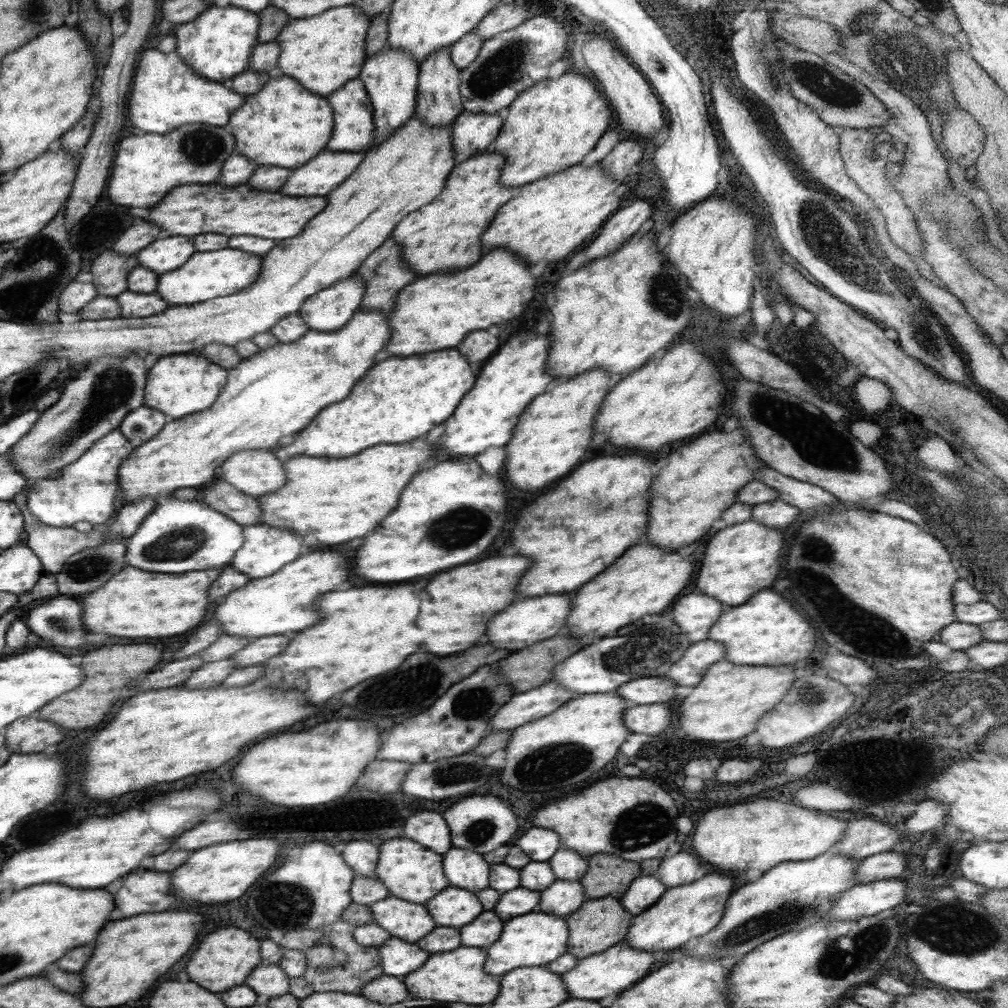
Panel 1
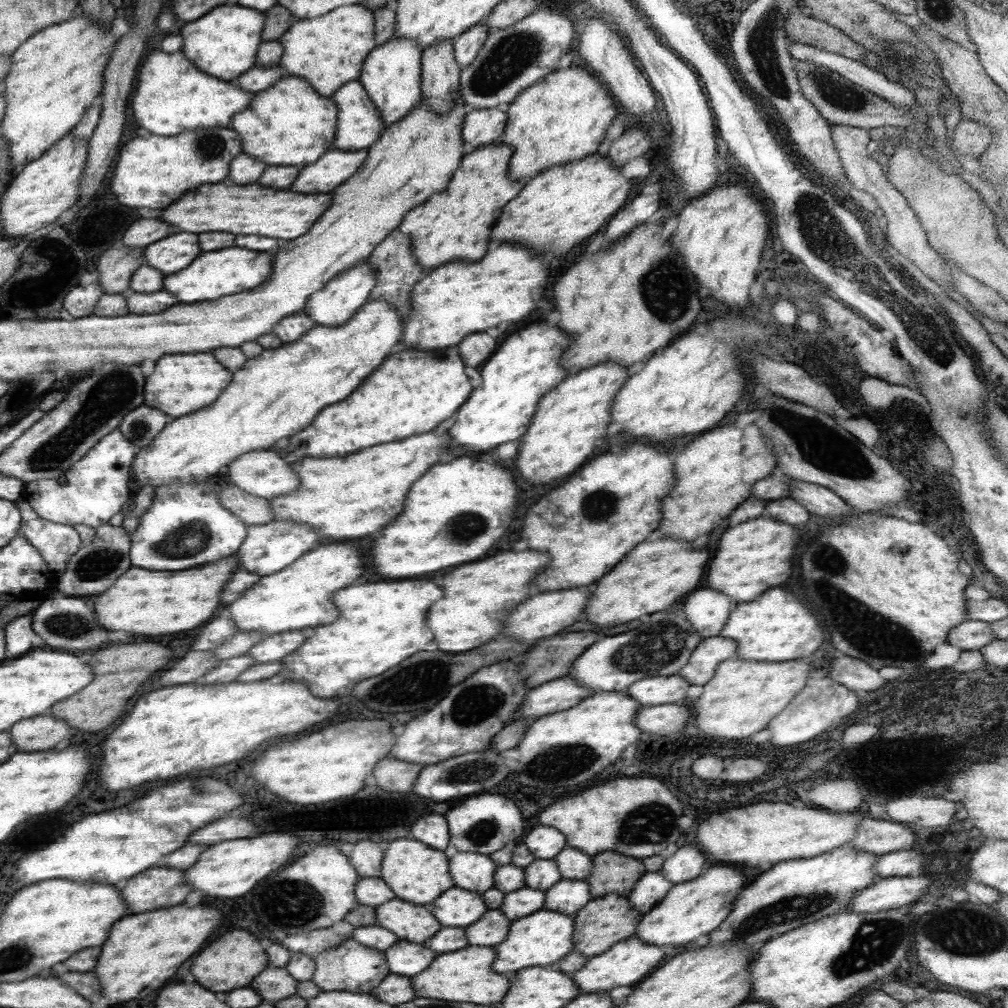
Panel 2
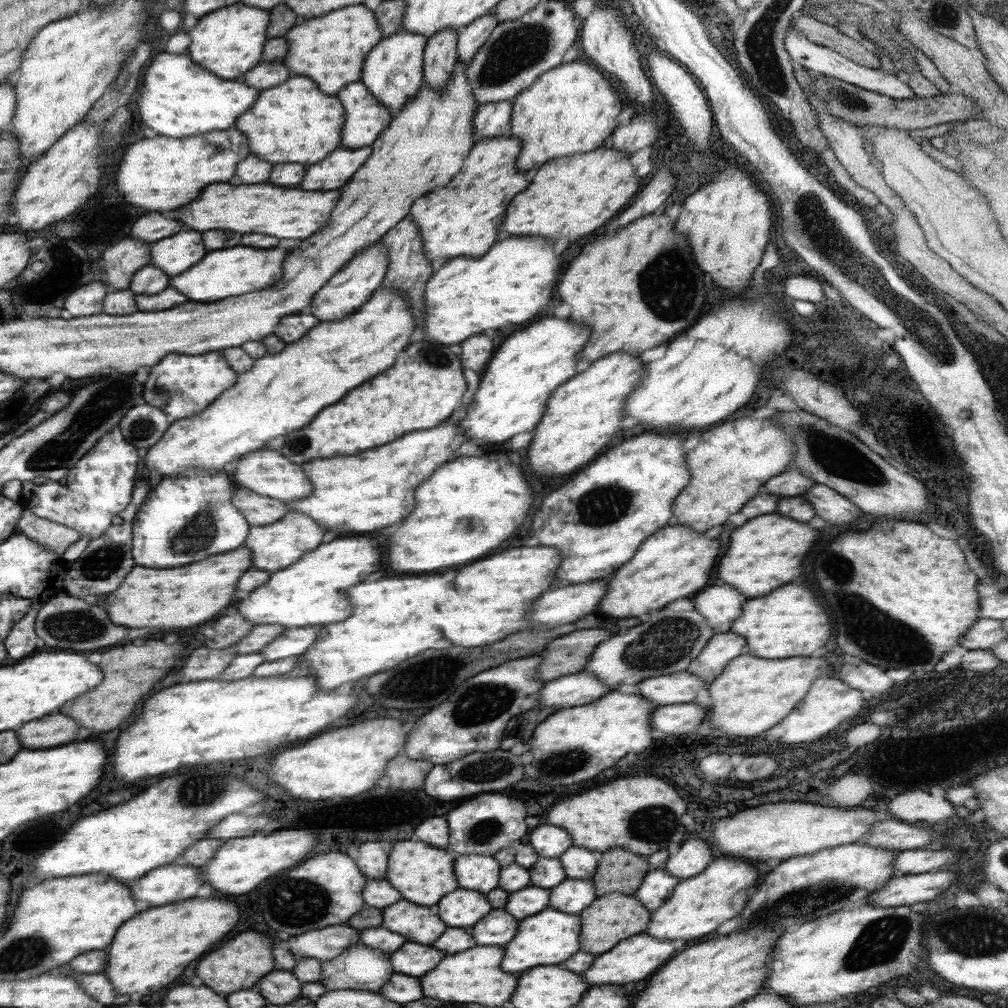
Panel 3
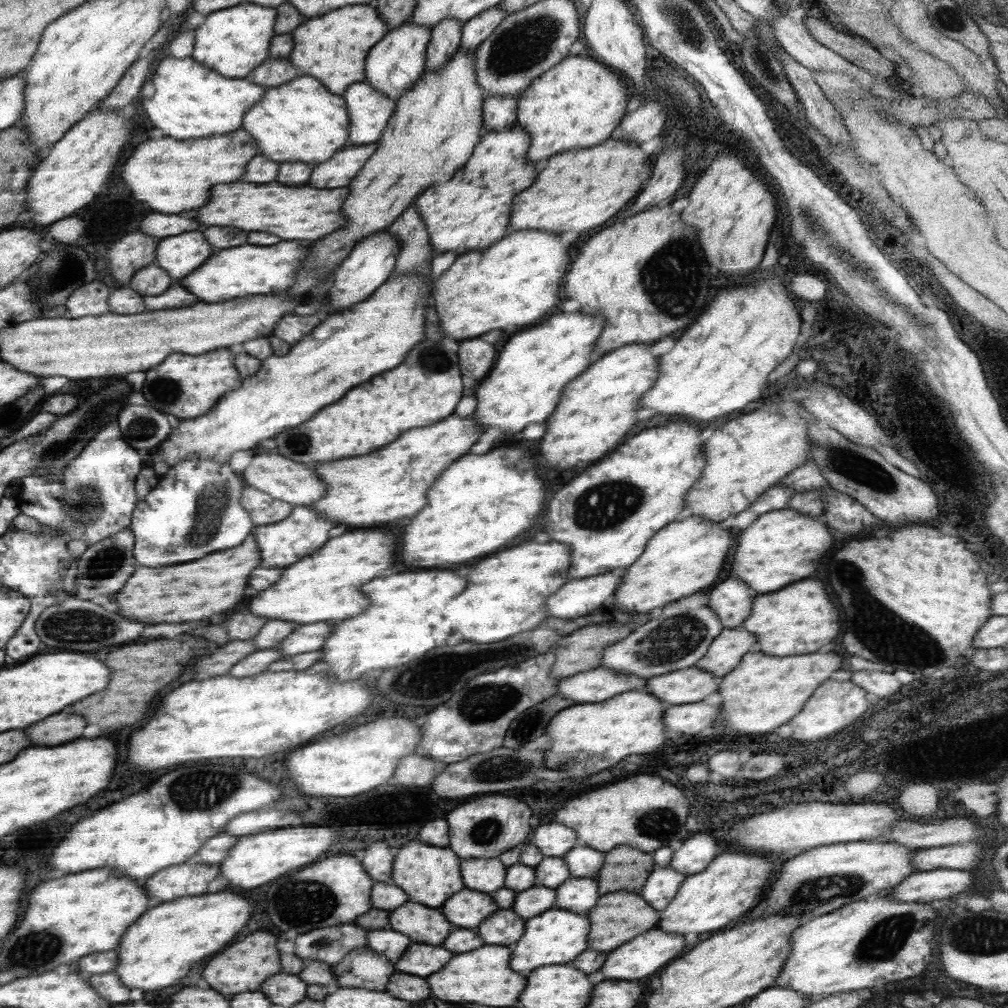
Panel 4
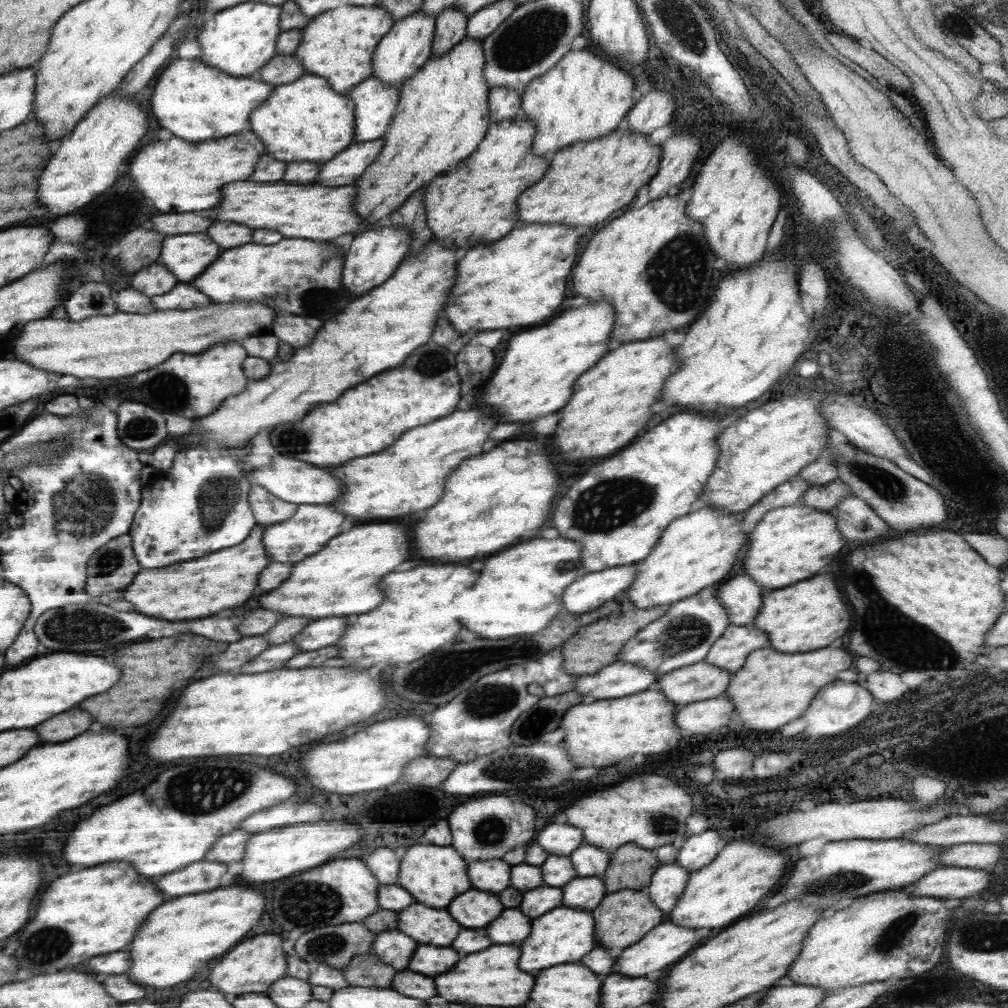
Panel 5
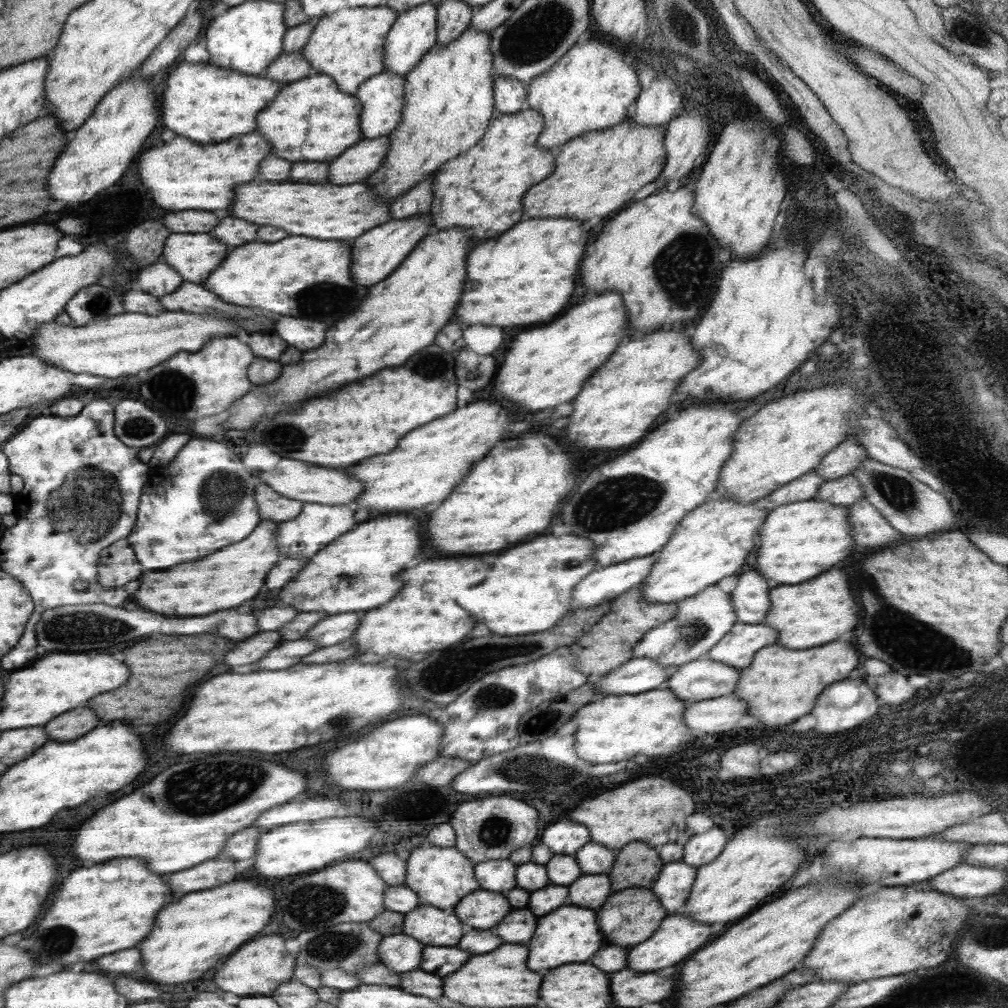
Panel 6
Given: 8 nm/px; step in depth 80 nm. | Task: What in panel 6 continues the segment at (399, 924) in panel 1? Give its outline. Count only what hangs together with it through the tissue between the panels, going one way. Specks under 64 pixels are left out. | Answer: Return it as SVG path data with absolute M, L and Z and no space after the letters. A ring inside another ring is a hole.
M420 905L404 914L403 932L422 944L456 946L467 926L452 910Z

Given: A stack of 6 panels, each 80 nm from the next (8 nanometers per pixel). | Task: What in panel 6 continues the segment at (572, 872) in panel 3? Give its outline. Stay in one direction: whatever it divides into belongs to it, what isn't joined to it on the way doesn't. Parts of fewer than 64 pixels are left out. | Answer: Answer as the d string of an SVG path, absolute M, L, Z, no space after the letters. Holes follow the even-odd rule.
M600 843L585 844L574 856L583 874L608 875L615 863L616 851Z

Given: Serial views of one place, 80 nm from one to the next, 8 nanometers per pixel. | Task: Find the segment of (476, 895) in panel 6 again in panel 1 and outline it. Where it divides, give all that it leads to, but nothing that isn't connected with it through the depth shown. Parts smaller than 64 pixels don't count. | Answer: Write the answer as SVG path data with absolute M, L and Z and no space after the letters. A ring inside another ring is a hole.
M448 886L438 896L434 896L426 904L426 908L438 926L454 928L470 924L478 914L482 914L482 904L478 896L454 886Z

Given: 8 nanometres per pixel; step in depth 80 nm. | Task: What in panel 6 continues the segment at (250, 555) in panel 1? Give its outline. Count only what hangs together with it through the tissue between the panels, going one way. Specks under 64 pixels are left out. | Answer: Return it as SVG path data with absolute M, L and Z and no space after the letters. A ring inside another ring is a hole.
M304 503L302 512L292 520L279 523L277 528L277 546L279 551L288 558L310 558L318 550L326 548L340 534L350 532L356 526L354 510L348 506L322 506L322 504Z

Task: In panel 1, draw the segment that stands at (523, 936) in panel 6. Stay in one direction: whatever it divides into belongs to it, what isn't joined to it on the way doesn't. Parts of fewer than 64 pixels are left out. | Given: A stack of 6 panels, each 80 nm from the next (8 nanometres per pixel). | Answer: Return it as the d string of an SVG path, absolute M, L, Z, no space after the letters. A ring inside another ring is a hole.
M482 912L474 922L468 926L462 926L462 944L466 946L490 946L494 944L502 934L502 920L492 912Z

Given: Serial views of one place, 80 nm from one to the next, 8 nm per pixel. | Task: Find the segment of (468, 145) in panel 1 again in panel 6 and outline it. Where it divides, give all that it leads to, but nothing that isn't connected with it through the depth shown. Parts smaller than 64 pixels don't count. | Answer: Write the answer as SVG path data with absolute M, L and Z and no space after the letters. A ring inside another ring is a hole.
M496 77L494 81L495 114L514 114L529 108L527 84L512 77Z

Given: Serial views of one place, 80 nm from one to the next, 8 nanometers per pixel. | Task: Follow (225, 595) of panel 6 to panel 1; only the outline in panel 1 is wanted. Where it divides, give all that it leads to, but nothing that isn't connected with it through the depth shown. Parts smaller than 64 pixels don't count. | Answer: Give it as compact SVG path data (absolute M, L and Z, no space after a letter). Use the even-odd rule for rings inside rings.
M126 566L120 574L116 574L110 582L104 584L98 592L90 592L82 598L86 604L86 624L90 624L90 632L96 634L112 634L112 636L126 636L126 638L158 638L158 636L174 636L186 630L196 628L208 614L208 588L220 576L222 568L218 570L202 570L202 572L184 572L184 574L158 574L158 572L144 572L140 568Z

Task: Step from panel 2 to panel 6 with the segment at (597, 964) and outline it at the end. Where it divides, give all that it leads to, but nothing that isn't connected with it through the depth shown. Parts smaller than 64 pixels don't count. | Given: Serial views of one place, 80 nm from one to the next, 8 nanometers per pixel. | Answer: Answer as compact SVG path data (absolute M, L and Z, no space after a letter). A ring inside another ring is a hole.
M668 914L660 923L658 930L648 940L644 940L642 944L630 950L628 968L636 972L656 972L666 966L674 966L690 958L710 940L710 936L712 936L710 925L695 921L686 915Z

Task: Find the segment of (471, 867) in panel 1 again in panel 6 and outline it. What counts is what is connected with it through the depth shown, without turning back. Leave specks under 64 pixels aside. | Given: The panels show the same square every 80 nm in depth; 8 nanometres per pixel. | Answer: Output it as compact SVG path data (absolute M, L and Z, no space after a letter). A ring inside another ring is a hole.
M510 859L486 860L474 865L474 875L482 889L505 894L517 887L516 867Z

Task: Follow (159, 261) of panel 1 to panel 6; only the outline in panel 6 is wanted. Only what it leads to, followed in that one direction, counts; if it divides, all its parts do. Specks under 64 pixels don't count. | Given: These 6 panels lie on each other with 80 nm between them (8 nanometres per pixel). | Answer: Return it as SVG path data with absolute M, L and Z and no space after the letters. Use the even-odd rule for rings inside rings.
M170 234L164 246L168 264L188 282L202 284L226 258L228 246L212 234Z

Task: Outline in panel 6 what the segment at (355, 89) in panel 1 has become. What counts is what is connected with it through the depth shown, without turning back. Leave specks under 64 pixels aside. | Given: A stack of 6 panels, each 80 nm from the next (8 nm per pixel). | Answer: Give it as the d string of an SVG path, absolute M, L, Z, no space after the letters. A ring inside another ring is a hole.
M382 71L366 80L356 98L362 102L362 136L378 138L388 136L402 120L405 77Z

